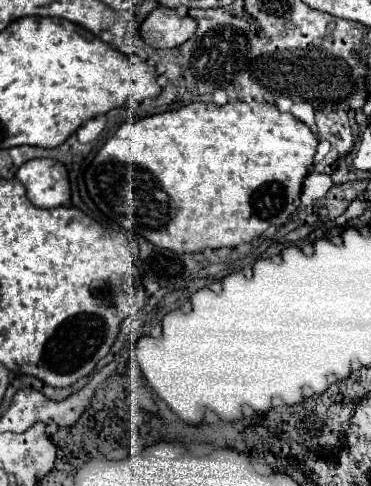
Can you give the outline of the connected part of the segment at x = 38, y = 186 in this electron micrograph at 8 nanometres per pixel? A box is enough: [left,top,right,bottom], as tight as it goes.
[16,159,70,207]

